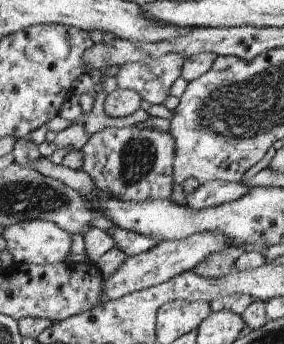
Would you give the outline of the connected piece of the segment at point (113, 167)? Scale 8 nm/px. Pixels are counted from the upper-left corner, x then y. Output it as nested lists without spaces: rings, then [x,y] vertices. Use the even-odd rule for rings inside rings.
[[[136,124],[107,127],[92,134],[80,151],[84,158],[81,170],[92,178],[99,191],[133,202],[170,198],[176,144],[168,132],[139,128]]]

